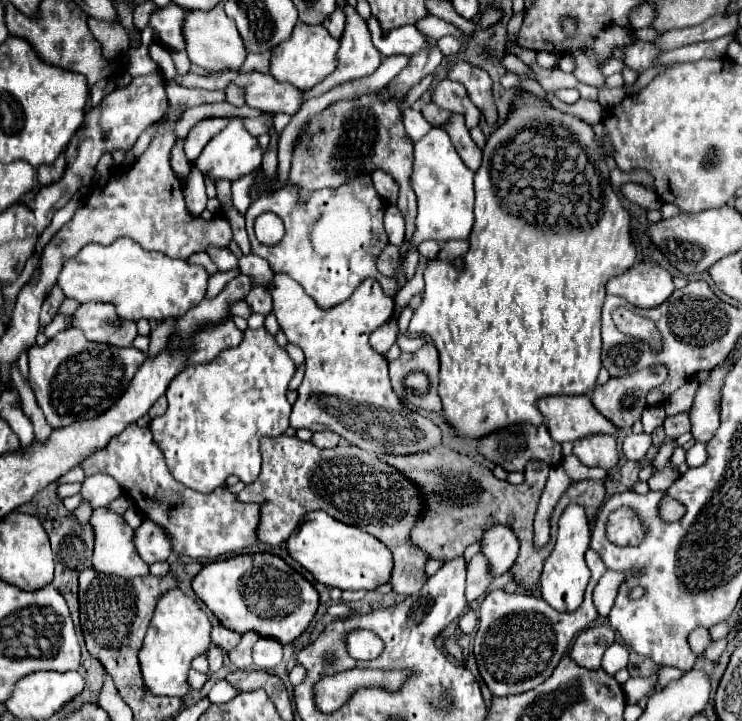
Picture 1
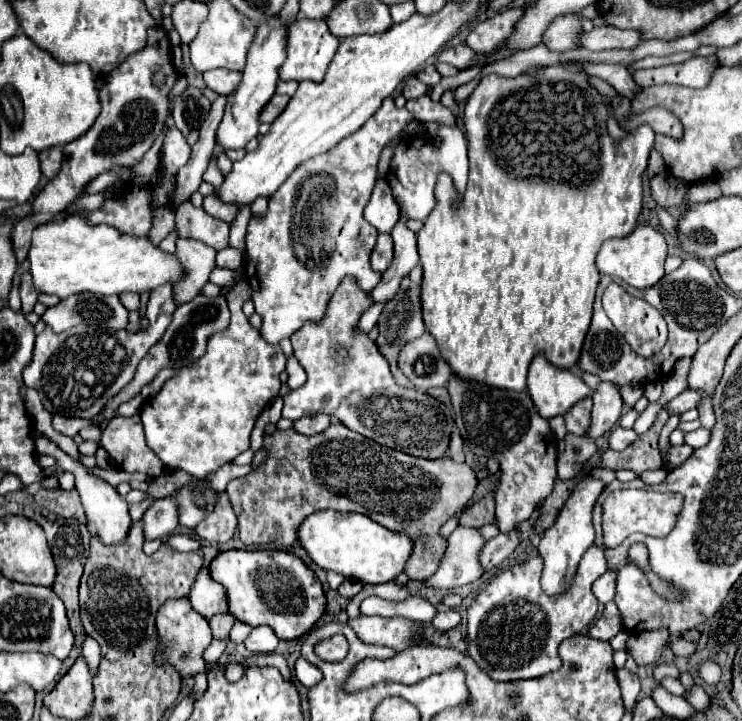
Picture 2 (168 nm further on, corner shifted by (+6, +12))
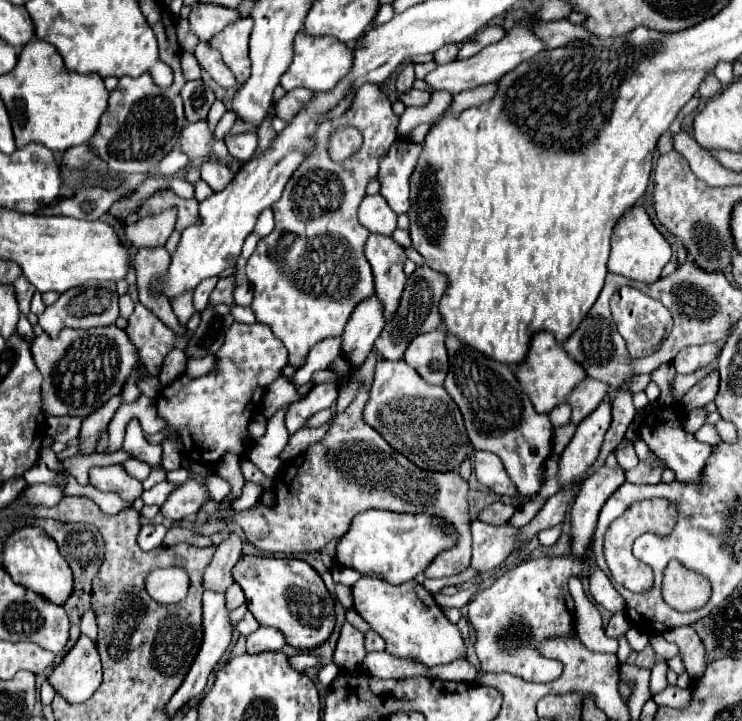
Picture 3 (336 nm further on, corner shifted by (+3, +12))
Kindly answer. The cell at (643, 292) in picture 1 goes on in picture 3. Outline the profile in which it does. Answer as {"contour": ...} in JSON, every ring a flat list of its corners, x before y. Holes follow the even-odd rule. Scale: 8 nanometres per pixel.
{"contour":[[633,206,629,208,621,220,617,220,613,228,613,238,611,238,611,258,609,258,609,272,627,276,631,280,639,282,655,282,661,276,663,266,671,260,671,246,667,240,661,236,661,232,653,226,651,218,647,216,643,206]]}

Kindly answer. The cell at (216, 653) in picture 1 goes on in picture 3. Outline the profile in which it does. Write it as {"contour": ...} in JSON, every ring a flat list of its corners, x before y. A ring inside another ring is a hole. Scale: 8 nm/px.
{"contour":[[237,582,231,584,231,588,227,590,227,608,229,610,235,610,237,606,241,606,245,602,245,594,241,590,241,586]]}

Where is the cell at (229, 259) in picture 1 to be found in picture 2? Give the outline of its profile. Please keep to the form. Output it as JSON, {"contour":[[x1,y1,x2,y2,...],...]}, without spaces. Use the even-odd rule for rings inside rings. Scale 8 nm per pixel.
{"contour":[[184,202,176,210,176,226,182,238,200,240,214,250,228,248,228,224,208,216,202,208]]}

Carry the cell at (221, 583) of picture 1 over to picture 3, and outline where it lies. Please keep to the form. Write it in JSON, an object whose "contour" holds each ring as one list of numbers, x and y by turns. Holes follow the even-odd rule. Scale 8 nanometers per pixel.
{"contour":[[243,556,235,566,233,578,243,588,249,612,257,622,279,628,293,648,311,650,331,636,335,628,335,602,321,576,307,562,295,558]]}

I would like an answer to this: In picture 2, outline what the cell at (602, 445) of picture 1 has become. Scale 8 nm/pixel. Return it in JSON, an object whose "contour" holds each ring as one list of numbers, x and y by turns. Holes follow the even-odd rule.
{"contour":[[590,398,576,404,576,408,572,408,572,412,568,412,568,416,564,416,566,430,574,436,586,436,590,430,590,410,592,410]]}

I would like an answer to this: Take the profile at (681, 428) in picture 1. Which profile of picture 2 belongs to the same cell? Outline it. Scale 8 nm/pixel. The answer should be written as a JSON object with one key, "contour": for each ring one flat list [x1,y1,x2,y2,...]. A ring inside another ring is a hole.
{"contour":[[684,390,680,396,676,396,676,400,670,400,668,404,666,404,666,410,668,410,668,414,670,416,680,416,680,414,684,414,686,410,692,410,692,408,696,408,696,400,700,400,700,392,694,392,694,390]]}

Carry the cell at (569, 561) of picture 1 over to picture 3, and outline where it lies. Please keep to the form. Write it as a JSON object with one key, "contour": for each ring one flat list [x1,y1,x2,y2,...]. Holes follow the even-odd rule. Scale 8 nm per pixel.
{"contour":[[601,466,597,472,583,480,583,486,579,488,579,494,575,496,571,506,571,546,575,556,581,558,589,550,599,510,623,482,625,470,621,466]]}

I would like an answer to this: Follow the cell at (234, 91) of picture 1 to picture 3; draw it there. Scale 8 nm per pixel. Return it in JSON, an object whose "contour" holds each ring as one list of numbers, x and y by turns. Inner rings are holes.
{"contour":[[167,210,159,216,147,216,135,224,125,226,125,238,135,248,157,248,167,242,175,228,175,210]]}

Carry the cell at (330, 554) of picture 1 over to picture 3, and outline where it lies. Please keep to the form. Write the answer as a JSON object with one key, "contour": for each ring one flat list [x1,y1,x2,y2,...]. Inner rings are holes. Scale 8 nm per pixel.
{"contour":[[389,510,361,512,349,532,337,542,337,562,361,572,377,576,391,584,413,580,427,568,433,558,457,544,457,530,443,518,431,514,399,514]]}

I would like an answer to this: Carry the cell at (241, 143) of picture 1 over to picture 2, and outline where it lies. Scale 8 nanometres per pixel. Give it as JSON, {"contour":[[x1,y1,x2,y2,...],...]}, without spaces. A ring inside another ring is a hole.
{"contour":[[278,18,264,22,256,30,256,38,248,50,248,62,244,68,242,82,238,84,236,92,232,92,230,102,226,104,224,118,218,126,216,132,216,144,222,146,224,150,240,150,244,148,254,136,258,136,258,114,260,108,272,98,278,82,278,68,284,62,284,36,286,36,286,26,280,24]]}

